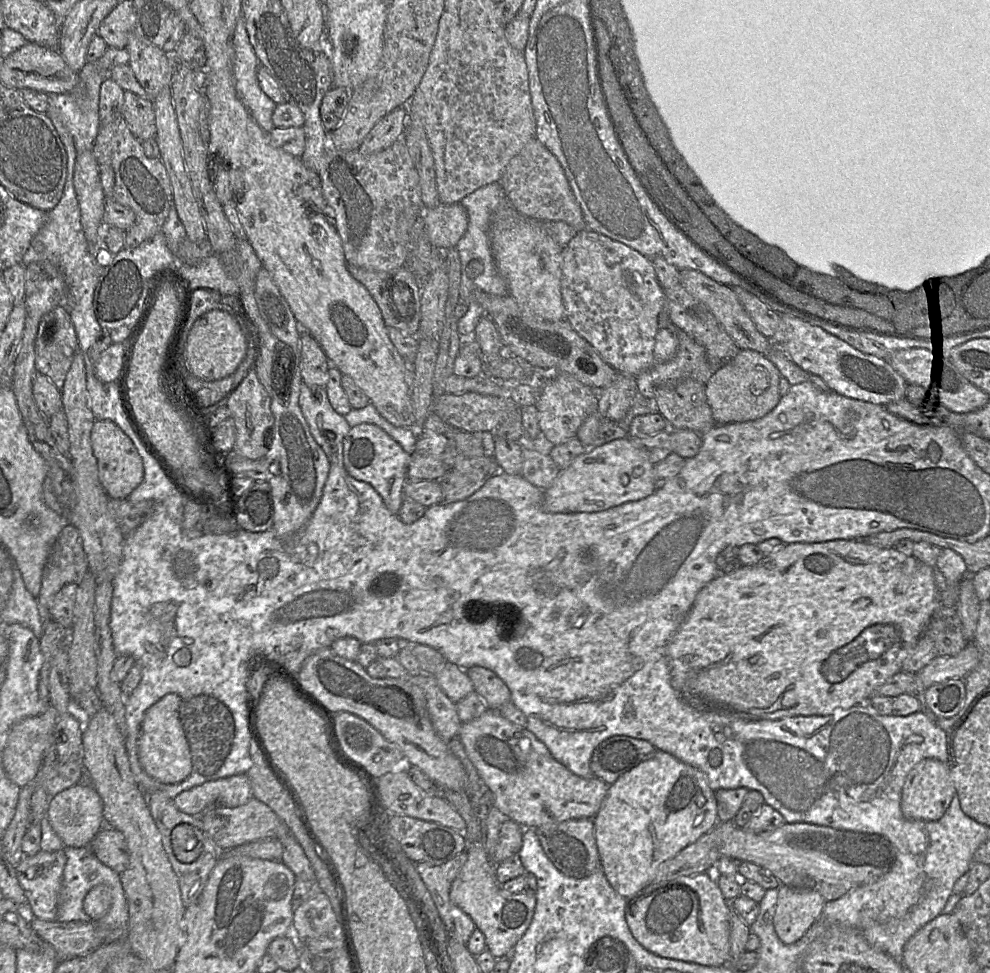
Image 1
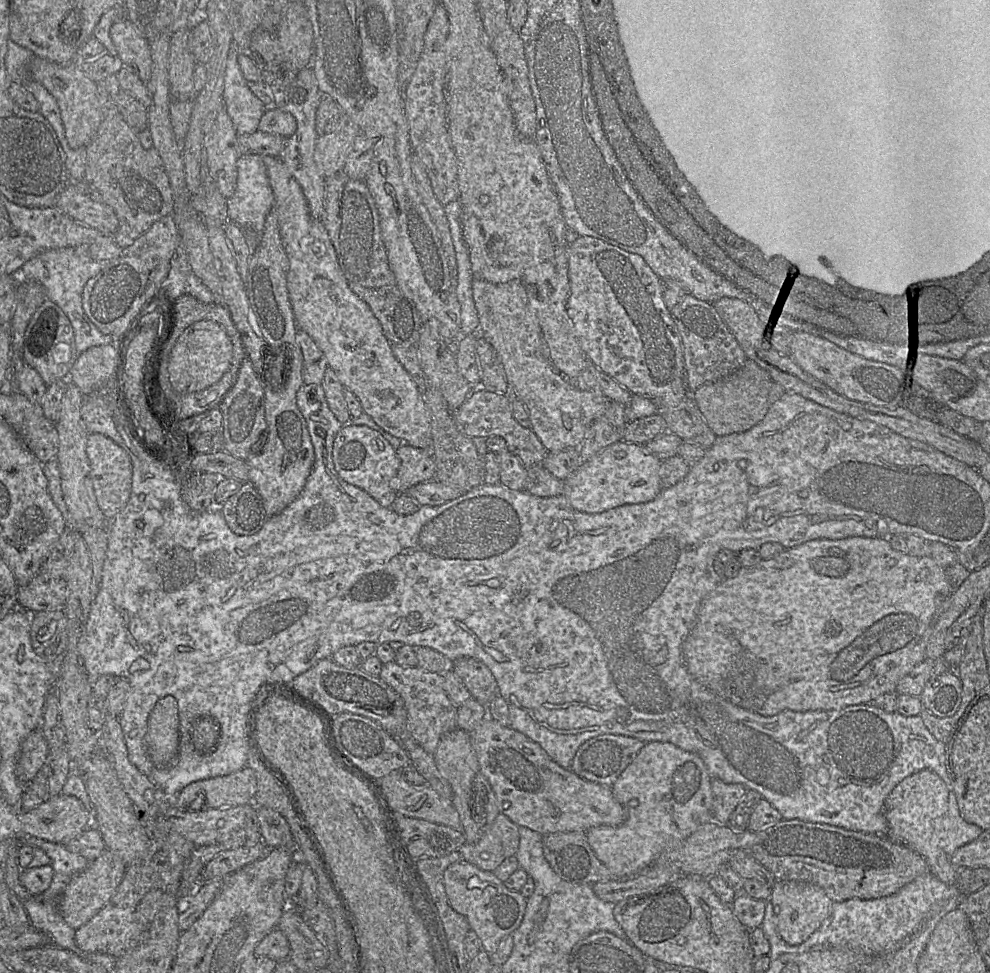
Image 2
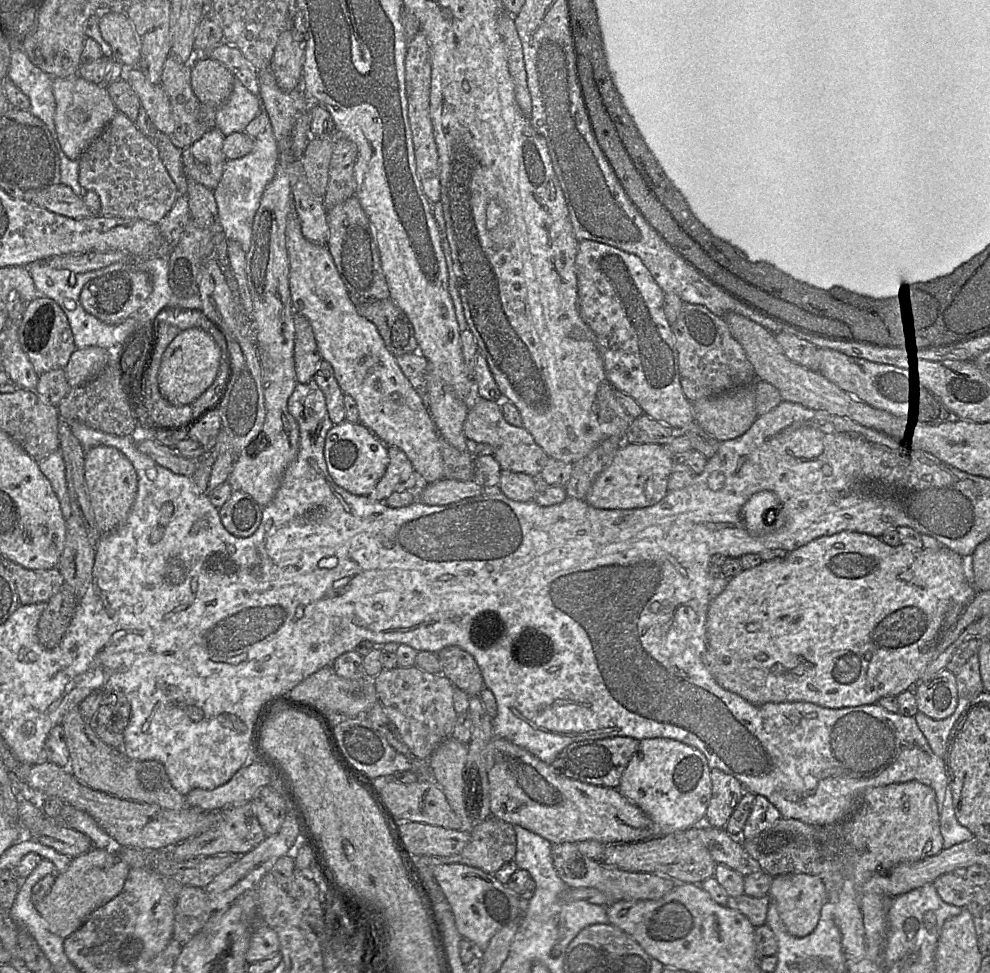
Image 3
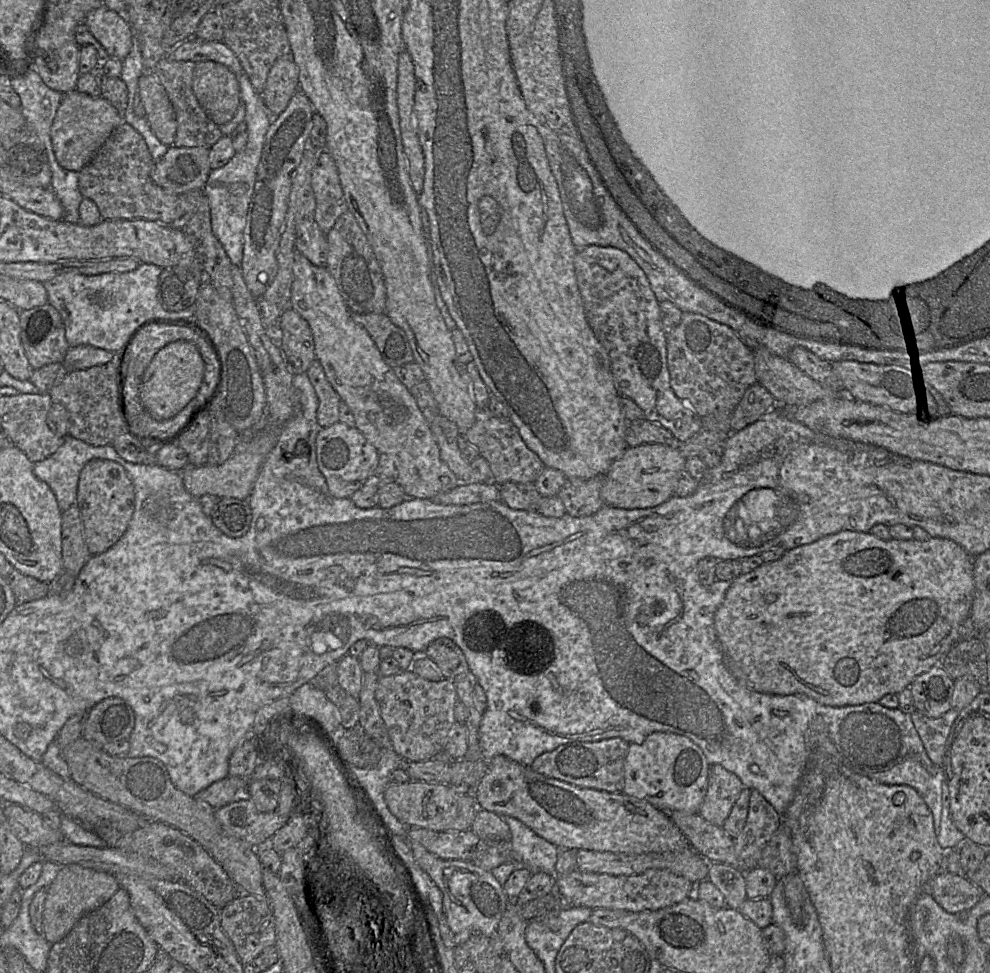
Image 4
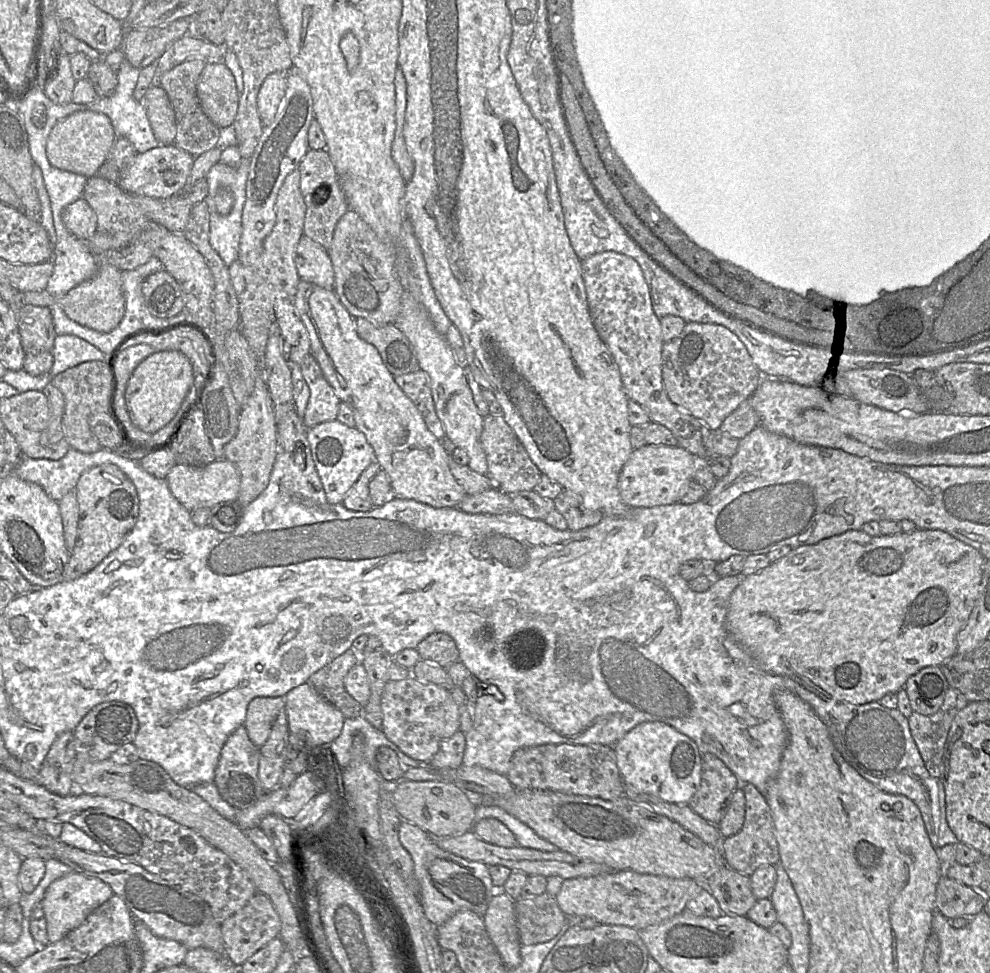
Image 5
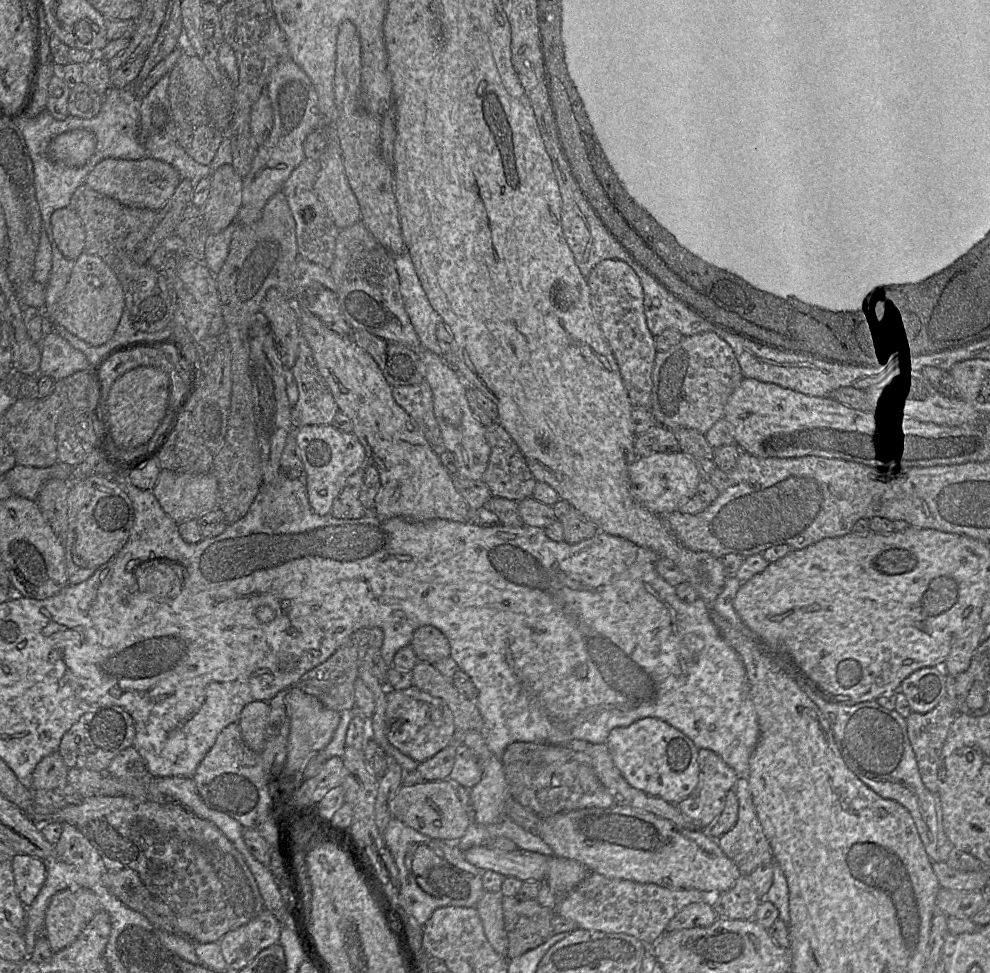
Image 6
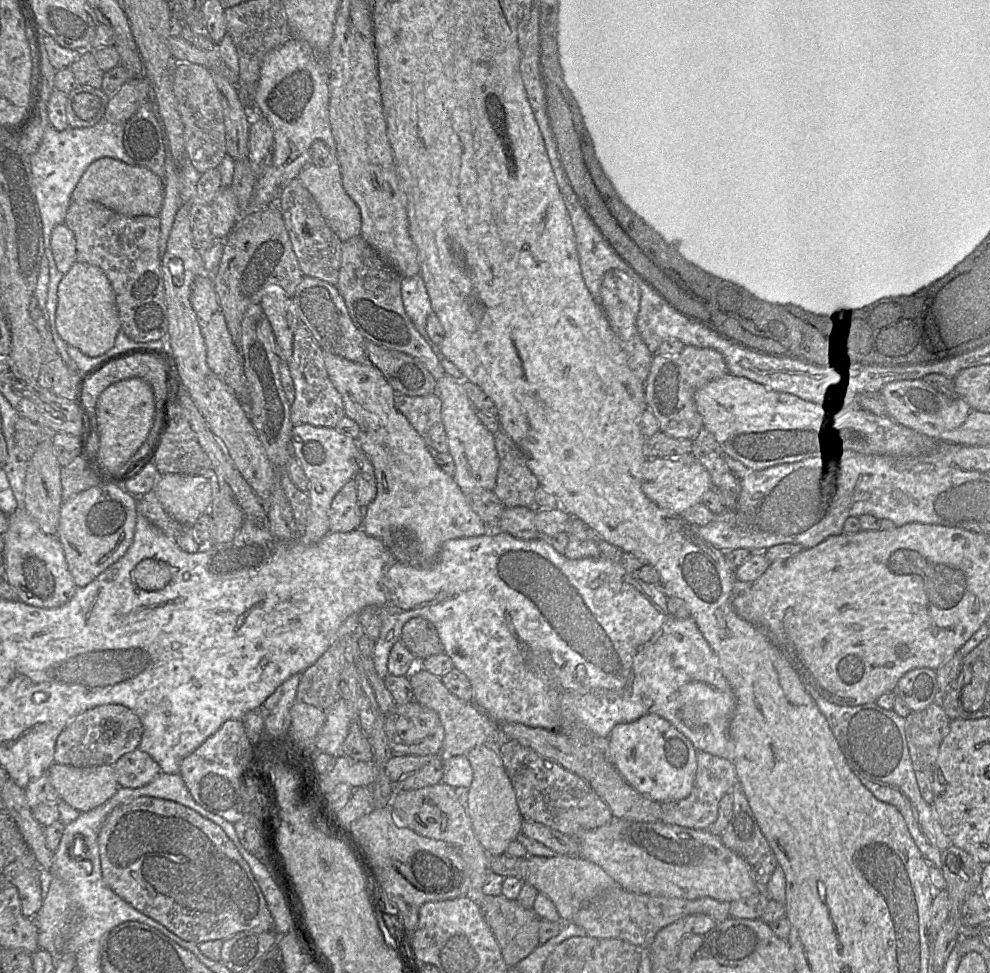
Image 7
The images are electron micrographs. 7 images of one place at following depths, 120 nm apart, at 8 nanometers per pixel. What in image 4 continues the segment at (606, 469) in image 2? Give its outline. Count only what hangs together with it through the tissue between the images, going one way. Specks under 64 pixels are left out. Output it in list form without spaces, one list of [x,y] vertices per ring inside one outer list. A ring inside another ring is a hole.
[[[642,444],[629,447],[608,469],[601,489],[604,506],[621,509],[645,509],[668,501],[675,492],[679,473],[686,469],[686,458],[676,445]]]

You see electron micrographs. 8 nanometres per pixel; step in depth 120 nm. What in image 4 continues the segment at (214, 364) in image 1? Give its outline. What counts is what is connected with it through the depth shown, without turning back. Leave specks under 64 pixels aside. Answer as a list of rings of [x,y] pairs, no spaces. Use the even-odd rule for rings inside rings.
[[[185,340],[171,342],[160,349],[147,366],[140,386],[140,399],[144,408],[156,420],[167,420],[177,415],[198,393],[204,375],[209,377],[210,362],[207,354],[207,364],[193,343]]]

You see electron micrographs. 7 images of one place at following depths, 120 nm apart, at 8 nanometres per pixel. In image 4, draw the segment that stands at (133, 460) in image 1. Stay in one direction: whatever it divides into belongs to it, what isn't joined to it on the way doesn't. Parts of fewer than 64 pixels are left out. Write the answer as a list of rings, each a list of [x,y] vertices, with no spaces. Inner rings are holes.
[[[94,459],[81,470],[77,487],[84,537],[91,555],[108,550],[125,533],[135,509],[134,485],[122,465],[112,460]]]

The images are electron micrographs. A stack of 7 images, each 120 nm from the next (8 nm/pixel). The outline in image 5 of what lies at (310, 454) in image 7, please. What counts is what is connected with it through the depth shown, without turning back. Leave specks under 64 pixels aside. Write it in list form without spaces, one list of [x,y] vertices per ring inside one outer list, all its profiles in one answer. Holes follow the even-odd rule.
[[[338,420],[327,421],[310,428],[307,439],[327,501],[332,505],[342,503],[362,472],[375,461],[373,447],[356,427],[348,427]]]

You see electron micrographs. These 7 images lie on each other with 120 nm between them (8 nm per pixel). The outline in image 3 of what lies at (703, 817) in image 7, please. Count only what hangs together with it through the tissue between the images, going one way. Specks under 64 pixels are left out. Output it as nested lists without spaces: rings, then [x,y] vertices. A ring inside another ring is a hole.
[[[711,769],[710,778],[711,799],[705,815],[705,824],[724,829],[744,794],[744,787],[735,777],[719,769]]]

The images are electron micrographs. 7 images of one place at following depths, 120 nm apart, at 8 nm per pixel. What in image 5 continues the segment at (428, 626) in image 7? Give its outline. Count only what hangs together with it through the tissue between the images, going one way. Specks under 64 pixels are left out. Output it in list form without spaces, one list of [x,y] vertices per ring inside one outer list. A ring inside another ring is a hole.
[[[435,632],[424,638],[416,648],[420,659],[447,669],[460,661],[455,641],[444,632]]]

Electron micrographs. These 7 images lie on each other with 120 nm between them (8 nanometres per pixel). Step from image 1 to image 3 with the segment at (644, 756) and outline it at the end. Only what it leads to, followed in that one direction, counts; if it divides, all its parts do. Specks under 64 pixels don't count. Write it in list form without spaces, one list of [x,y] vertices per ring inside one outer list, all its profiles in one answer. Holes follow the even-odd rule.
[[[622,736],[574,742],[559,753],[551,767],[558,774],[570,779],[617,789],[639,742],[637,739]]]

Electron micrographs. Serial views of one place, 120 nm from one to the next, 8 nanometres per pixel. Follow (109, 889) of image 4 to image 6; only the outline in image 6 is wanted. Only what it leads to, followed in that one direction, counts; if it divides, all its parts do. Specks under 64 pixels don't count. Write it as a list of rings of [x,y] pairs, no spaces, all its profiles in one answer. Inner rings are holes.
[[[89,889],[57,892],[49,903],[44,926],[52,952],[57,953],[72,944],[101,910],[97,895]]]

